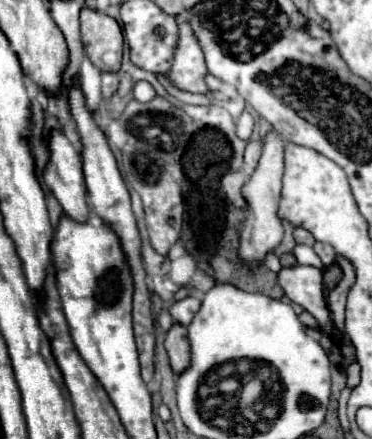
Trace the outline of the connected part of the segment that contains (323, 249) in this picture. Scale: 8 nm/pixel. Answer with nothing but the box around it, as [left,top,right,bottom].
[313,243,335,267]

